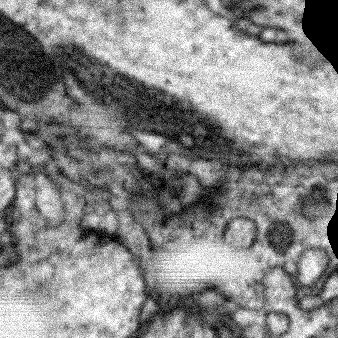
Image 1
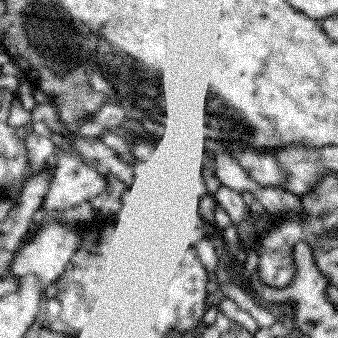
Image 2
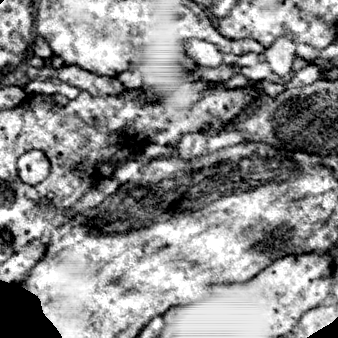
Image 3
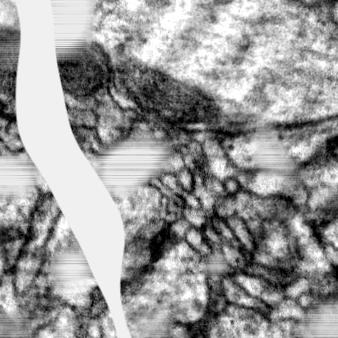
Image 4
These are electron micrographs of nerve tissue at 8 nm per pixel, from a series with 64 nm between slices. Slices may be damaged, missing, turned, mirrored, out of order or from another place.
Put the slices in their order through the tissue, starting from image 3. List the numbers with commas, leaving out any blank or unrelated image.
3, 1, 2, 4

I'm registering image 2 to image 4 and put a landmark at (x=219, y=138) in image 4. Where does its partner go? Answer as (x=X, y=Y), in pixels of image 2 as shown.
(x=231, y=147)

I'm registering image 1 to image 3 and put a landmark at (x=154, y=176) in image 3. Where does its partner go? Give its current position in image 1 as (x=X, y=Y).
(x=163, y=140)

